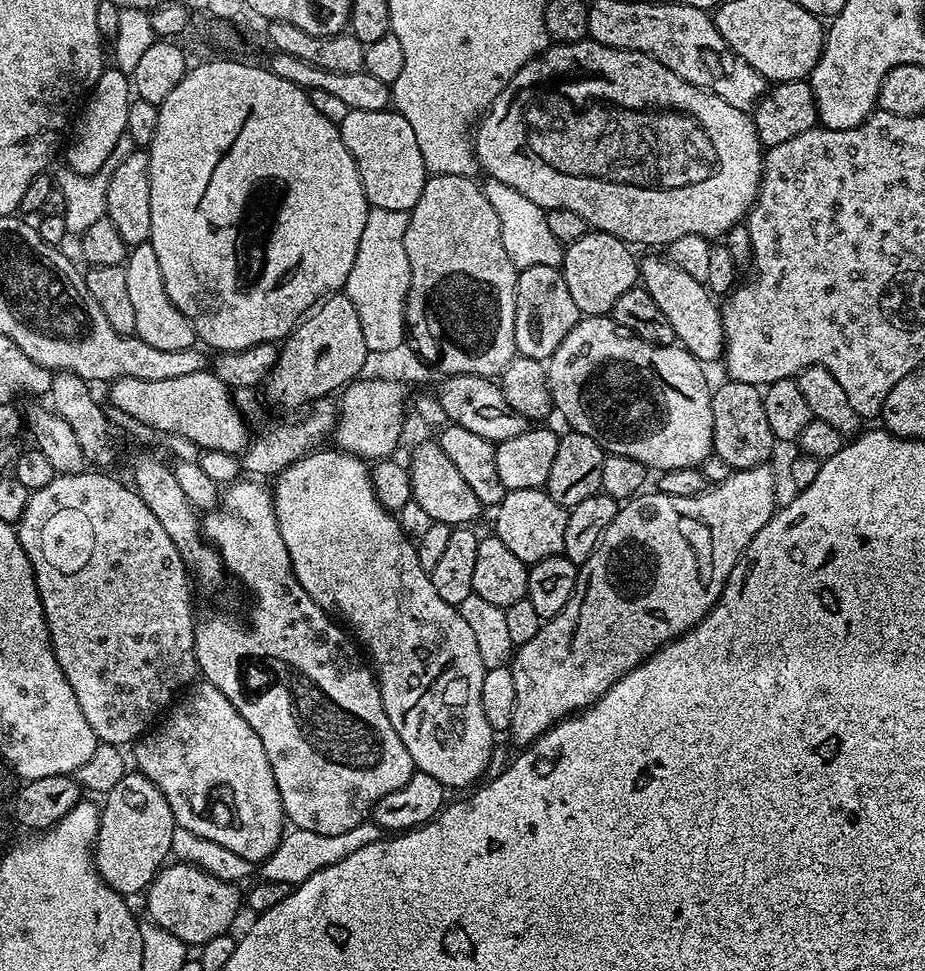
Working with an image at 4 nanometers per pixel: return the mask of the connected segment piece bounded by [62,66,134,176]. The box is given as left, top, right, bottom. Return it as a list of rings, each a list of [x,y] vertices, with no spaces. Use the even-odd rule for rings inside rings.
[[[115,66],[105,67],[91,92],[83,101],[84,109],[80,117],[75,117],[62,152],[63,163],[78,174],[94,174],[110,156],[110,150],[118,144],[118,138],[126,135],[126,114],[130,114],[130,106],[134,99],[130,76]],[[76,124],[76,125],[75,125]],[[72,136],[72,137],[71,137]],[[68,148],[68,149],[67,149]]]

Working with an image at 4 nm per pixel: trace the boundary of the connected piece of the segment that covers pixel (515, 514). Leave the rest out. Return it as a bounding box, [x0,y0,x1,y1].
[494,488,569,566]

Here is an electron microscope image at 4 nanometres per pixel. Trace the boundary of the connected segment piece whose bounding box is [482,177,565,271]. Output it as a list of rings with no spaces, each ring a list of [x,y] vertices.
[[[489,177],[486,182],[482,186],[484,193],[495,213],[498,214],[499,225],[502,226],[502,242],[517,271],[528,269],[530,266],[561,267],[565,245],[552,234],[547,211],[504,182],[498,182],[492,177]]]

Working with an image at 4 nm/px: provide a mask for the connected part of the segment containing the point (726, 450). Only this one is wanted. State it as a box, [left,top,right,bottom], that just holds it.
[712,380,777,470]

